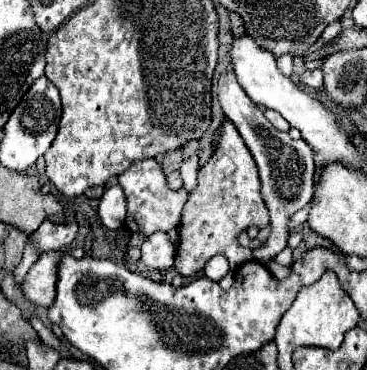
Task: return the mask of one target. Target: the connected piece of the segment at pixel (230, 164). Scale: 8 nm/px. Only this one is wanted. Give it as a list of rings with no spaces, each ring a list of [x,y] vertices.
[[[229,119],[221,123],[221,139],[211,159],[197,173],[197,187],[191,191],[191,197],[185,205],[183,219],[179,225],[181,243],[175,255],[175,269],[181,277],[197,275],[207,259],[221,253],[229,259],[231,267],[237,269],[241,263],[251,261],[251,249],[243,249],[237,245],[237,235],[247,227],[267,227],[269,213],[261,197],[261,183],[257,175],[257,165],[253,163],[253,155],[249,155],[241,135]]]

